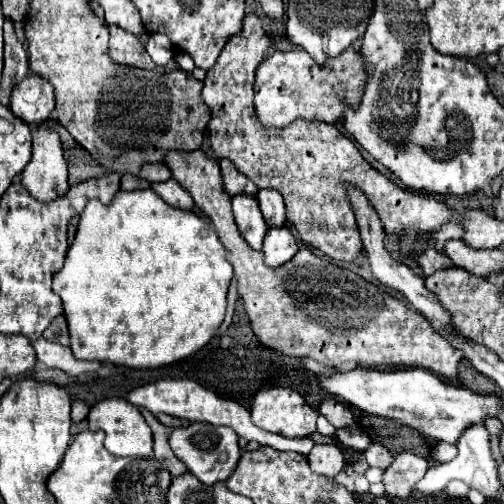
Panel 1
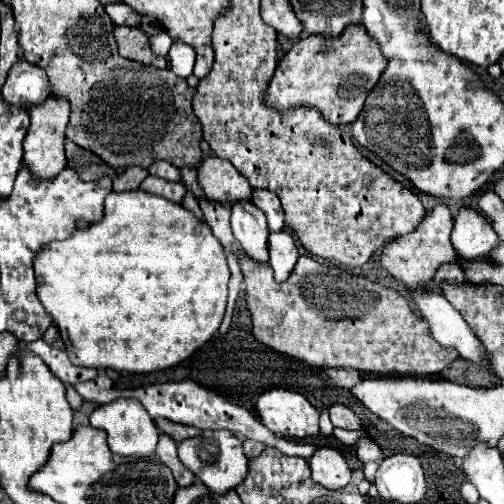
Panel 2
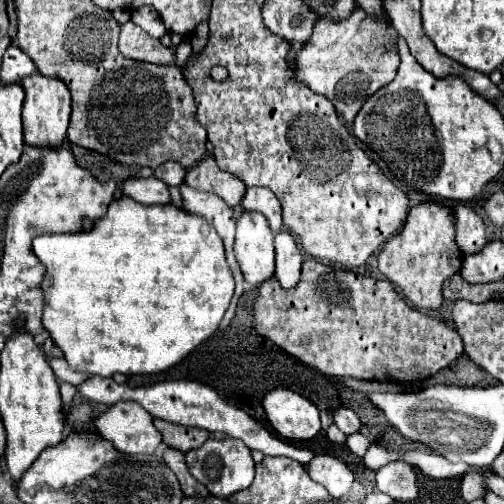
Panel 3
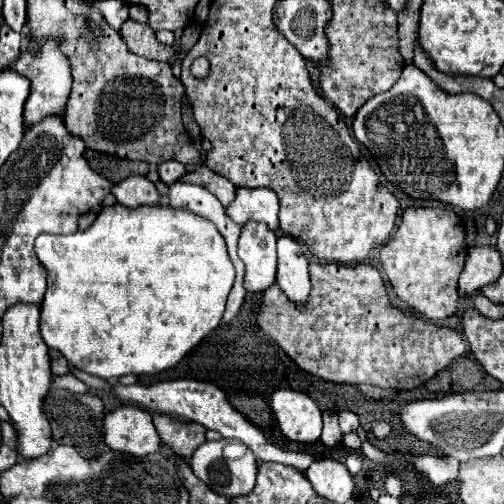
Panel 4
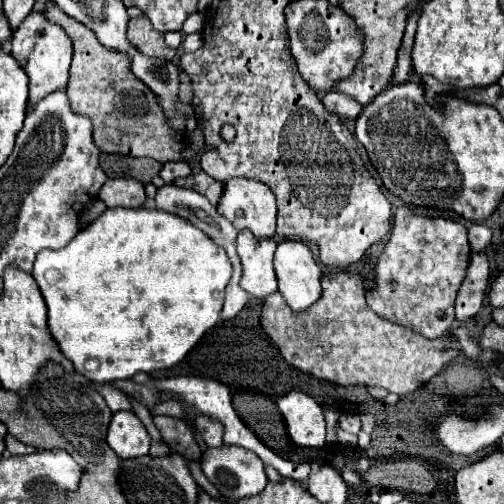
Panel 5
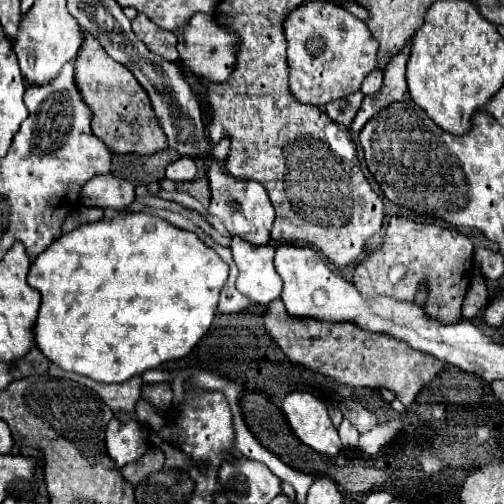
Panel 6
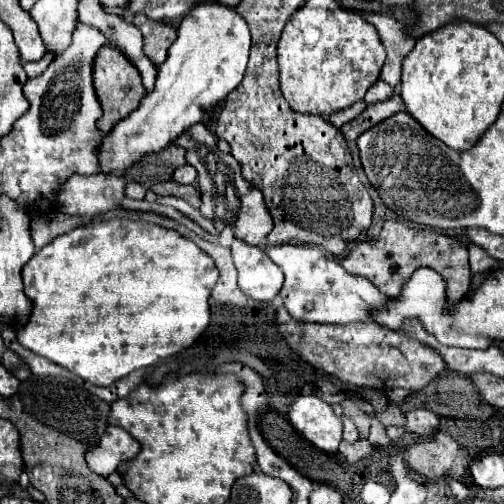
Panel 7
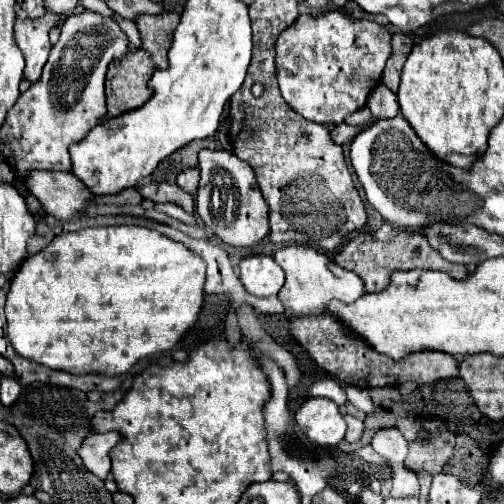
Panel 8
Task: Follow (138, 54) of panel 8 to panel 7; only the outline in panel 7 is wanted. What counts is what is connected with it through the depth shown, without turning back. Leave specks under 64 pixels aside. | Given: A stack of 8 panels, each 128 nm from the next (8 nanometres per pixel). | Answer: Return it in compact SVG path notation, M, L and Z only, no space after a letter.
M112 46L100 48L100 52L96 54L96 60L92 64L92 80L94 80L96 96L98 96L102 112L104 112L102 118L98 120L98 130L106 134L118 124L118 120L124 120L132 110L138 108L146 90L142 86L138 70L124 56L120 56L120 52Z

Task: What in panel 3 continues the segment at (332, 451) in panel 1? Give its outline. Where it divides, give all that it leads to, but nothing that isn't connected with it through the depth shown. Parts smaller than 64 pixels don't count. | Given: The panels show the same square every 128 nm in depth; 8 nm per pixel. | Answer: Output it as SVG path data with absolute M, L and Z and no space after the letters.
M318 454L308 464L308 474L314 482L322 484L334 498L342 498L348 494L354 474L352 470L336 456Z

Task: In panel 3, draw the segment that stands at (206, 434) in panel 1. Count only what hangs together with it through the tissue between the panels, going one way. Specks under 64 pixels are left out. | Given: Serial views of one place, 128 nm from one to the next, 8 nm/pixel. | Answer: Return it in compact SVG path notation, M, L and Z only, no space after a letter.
M208 438L200 448L188 450L184 456L186 456L186 464L192 476L198 482L202 482L210 494L218 498L228 498L234 492L246 490L254 480L254 460L250 456L250 450L244 448L242 440Z

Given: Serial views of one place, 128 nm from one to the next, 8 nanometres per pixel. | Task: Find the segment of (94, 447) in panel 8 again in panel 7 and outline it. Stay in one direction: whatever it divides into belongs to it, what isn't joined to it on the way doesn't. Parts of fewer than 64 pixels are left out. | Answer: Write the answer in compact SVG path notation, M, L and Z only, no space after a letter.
M108 426L104 436L100 438L100 444L88 450L86 460L96 474L110 476L112 472L118 470L118 464L136 458L138 452L140 452L140 442L136 438L132 438L120 426Z

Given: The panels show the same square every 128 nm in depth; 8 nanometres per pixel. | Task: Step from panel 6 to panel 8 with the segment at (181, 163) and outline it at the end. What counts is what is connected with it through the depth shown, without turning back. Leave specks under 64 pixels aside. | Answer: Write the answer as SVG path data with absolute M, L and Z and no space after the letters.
M188 168L188 170L180 172L180 176L178 176L176 182L178 182L178 186L180 186L182 190L194 194L194 192L198 190L198 180L200 180L200 172L198 172L198 168Z

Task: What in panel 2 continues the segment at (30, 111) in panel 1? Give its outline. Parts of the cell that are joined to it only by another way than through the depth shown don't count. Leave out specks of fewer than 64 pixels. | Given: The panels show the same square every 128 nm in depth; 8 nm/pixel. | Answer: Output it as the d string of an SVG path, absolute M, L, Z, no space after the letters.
M20 60L10 72L2 88L2 96L10 106L30 110L50 96L48 76L42 68Z

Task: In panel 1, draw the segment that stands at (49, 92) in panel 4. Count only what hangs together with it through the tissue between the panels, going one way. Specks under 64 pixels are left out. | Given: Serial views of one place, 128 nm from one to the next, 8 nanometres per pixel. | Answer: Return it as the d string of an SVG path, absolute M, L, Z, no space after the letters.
M42 124L40 128L36 128L32 132L32 160L28 162L28 166L22 172L22 184L26 186L26 190L30 192L32 198L40 200L40 202L52 202L60 196L64 196L68 192L68 170L66 170L66 160L62 156L62 144L56 132L48 130L46 124Z

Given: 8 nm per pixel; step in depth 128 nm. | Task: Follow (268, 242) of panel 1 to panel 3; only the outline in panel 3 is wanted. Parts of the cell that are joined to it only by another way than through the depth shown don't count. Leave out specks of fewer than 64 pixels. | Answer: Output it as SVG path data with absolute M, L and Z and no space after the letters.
M286 230L274 234L274 246L276 246L274 276L282 284L282 288L294 288L300 280L300 266L304 262L304 256L298 250L294 238Z

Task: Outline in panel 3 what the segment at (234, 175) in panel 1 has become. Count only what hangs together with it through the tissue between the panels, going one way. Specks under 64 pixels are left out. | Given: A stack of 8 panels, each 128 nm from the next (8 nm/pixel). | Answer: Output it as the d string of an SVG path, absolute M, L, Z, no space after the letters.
M212 156L204 158L200 164L190 168L184 180L190 188L220 196L230 208L240 206L240 198L244 198L244 192L246 192L246 186L242 184L242 180L238 176L232 176L230 172L220 170Z

